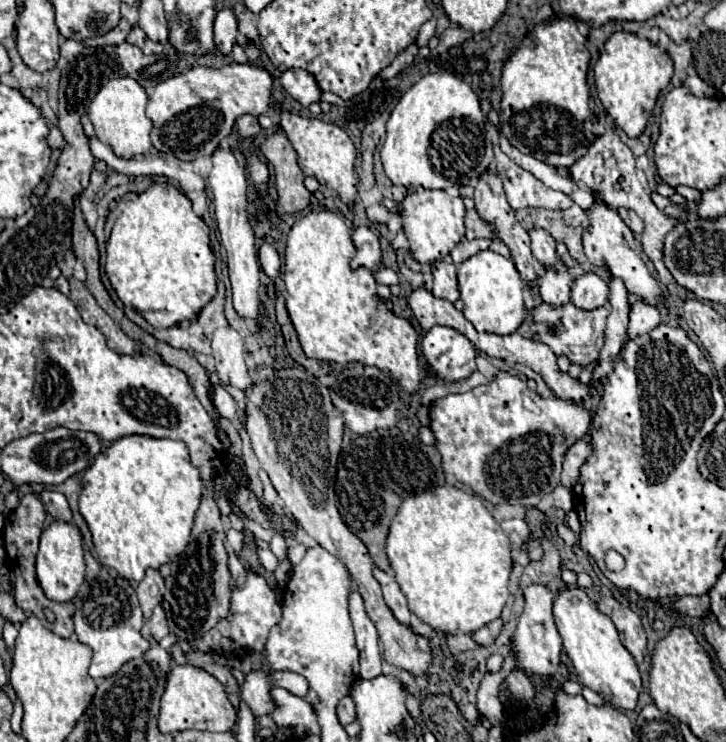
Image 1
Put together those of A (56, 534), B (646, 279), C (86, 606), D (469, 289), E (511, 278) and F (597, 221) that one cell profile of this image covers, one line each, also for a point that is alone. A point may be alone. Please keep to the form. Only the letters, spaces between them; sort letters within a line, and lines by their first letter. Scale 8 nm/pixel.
A
B F
C
D E

